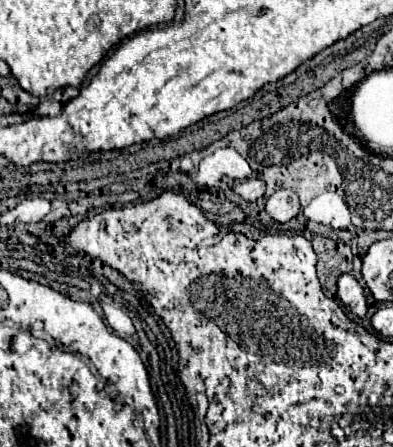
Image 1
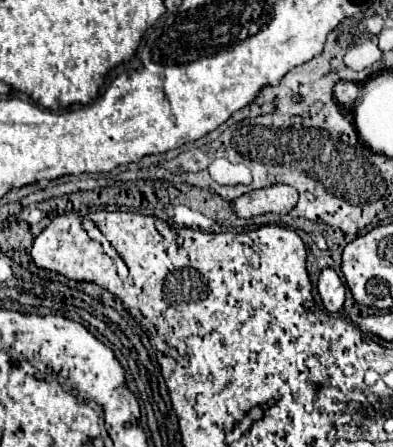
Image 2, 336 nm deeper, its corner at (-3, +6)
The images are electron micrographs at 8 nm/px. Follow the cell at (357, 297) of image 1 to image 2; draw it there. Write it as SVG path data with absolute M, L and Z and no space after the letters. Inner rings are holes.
M324 268L320 272L318 294L320 294L320 298L322 298L328 312L338 312L344 306L346 286L344 286L342 278L338 276L338 272L334 272L332 268Z

